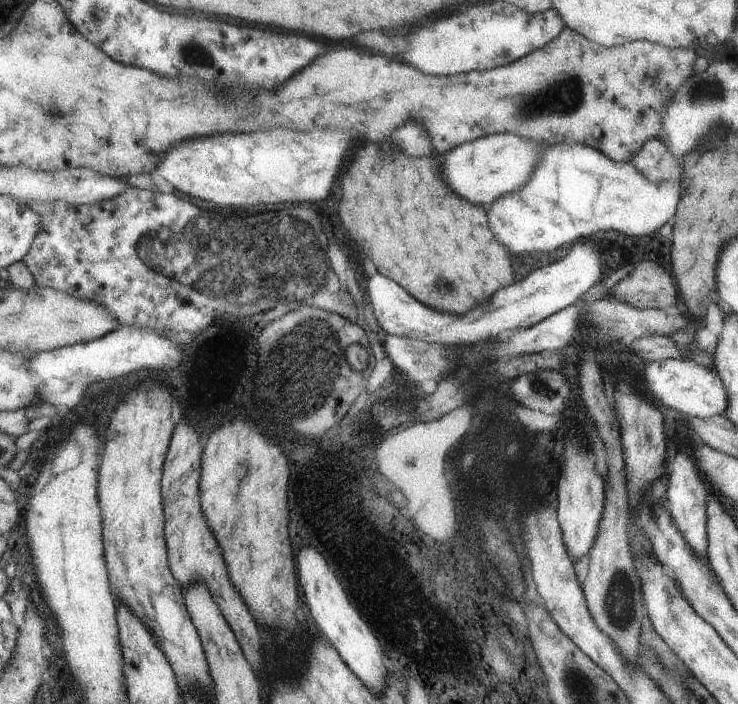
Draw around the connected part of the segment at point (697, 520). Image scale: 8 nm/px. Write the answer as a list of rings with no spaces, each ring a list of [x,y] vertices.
[[[686,450],[676,452],[674,460],[670,463],[670,472],[665,483],[668,486],[666,496],[666,503],[672,518],[675,520],[676,526],[682,532],[687,542],[691,544],[692,550],[696,550],[696,554],[700,554],[700,558],[708,559],[708,532],[706,532],[707,504],[710,500],[708,490],[704,486],[704,482],[700,480],[698,472],[696,472],[696,460],[692,460]]]

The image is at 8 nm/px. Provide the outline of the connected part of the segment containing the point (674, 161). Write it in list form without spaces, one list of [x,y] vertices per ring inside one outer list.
[[[652,138],[644,146],[626,158],[626,162],[636,166],[650,182],[681,182],[683,180],[683,162],[676,158],[666,143]]]

